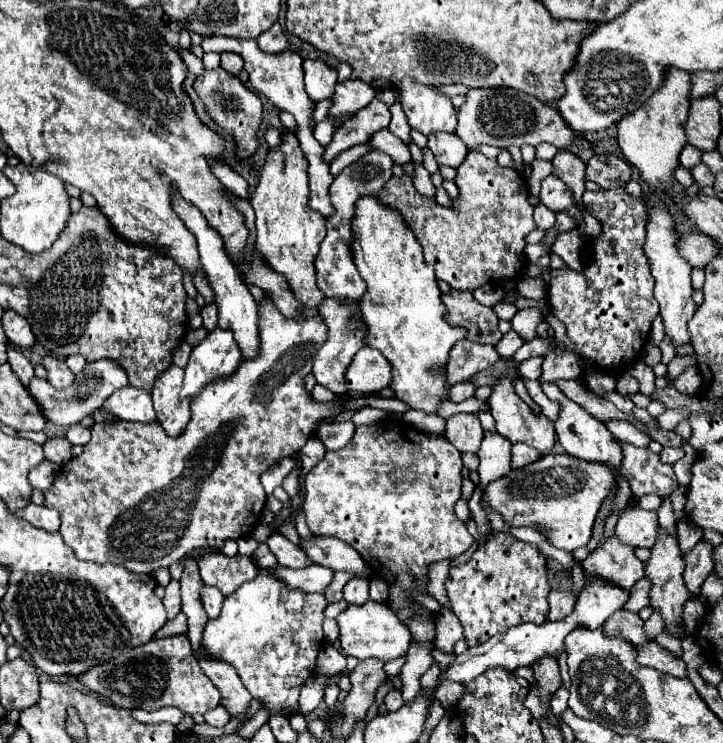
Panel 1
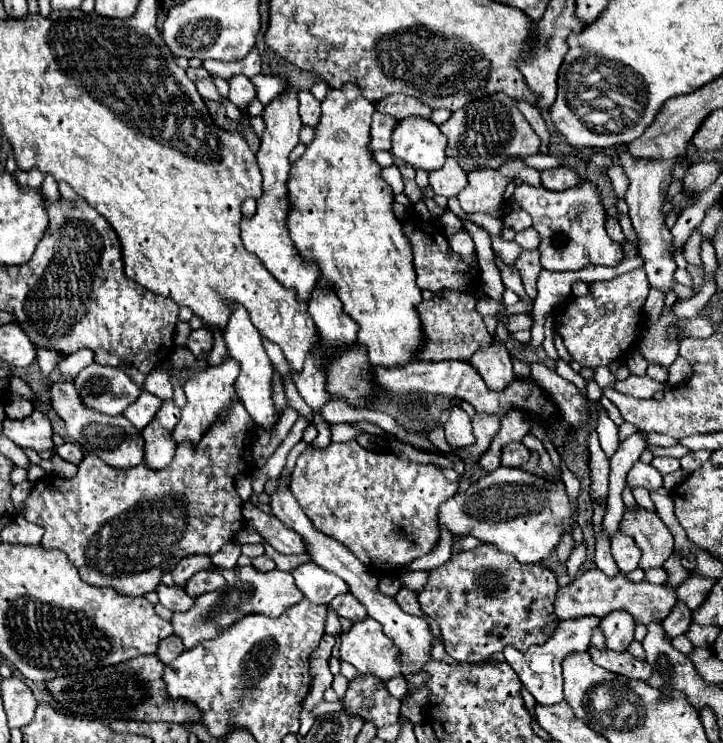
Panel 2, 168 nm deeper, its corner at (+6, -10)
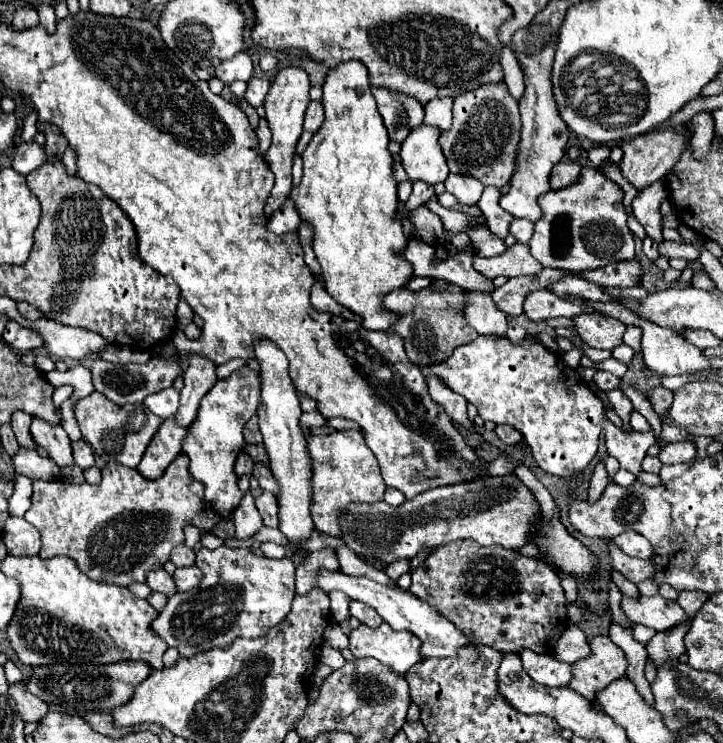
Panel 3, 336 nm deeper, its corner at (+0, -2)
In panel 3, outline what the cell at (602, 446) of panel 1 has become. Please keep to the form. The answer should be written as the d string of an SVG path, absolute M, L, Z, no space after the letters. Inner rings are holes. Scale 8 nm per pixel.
M612 569L612 579L614 579L614 583L618 585L620 593L626 593L628 597L634 597L634 595L638 595L638 589L636 589L636 585L634 585L632 581L628 581L626 577L622 577L622 573L618 573L616 569Z

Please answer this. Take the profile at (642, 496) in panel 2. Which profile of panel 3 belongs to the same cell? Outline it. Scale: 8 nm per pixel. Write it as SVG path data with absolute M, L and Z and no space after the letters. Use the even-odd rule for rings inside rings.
M482 335L470 345L460 345L446 361L424 367L422 373L424 377L438 377L468 403L474 403L484 421L516 427L530 445L536 463L560 477L576 477L588 467L598 451L602 431L605 431L608 455L616 457L620 467L636 477L642 473L642 459L648 447L656 443L652 431L624 433L604 417L602 401L590 391L578 371L568 369L560 357L554 359L554 353L536 337L532 341L530 335L526 335L522 347L514 347L510 339Z

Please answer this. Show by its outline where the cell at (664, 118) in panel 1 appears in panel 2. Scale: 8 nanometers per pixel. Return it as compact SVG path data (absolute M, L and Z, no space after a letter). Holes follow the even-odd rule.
M618 151L620 153L620 163L630 177L630 187L626 193L626 203L630 207L630 219L632 225L640 237L640 255L644 257L644 271L648 275L648 281L652 287L660 289L662 293L672 291L672 281L674 281L674 271L676 263L672 255L668 253L672 235L664 227L664 215L662 215L662 203L666 201L666 189L672 183L672 167L676 165L678 159L668 159L668 161L640 161L632 159L628 151Z

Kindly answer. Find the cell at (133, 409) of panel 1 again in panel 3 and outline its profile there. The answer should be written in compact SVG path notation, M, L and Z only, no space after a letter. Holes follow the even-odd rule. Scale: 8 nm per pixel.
M168 387L168 389L162 389L162 391L156 391L154 395L148 395L144 399L144 405L158 417L166 419L166 417L172 417L176 415L176 409L178 409L178 391L174 387Z

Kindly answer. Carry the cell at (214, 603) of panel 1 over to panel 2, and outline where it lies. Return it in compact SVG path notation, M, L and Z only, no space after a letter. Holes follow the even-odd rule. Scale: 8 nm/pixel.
M160 583L160 587L156 587L156 593L160 599L160 605L164 605L170 611L188 611L194 601L190 595L186 595L184 589L180 589L176 585L166 587Z

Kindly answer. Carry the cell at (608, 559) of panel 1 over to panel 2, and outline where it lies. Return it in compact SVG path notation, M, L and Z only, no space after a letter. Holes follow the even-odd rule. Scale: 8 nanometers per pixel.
M590 569L578 579L574 579L570 585L562 587L556 595L556 617L558 619L572 619L572 617L606 617L612 611L628 611L636 623L648 625L648 623L660 623L668 617L672 607L676 605L676 591L668 589L664 585L652 585L652 583L630 583L624 573L616 577L606 577L600 569Z

